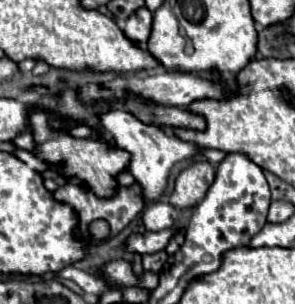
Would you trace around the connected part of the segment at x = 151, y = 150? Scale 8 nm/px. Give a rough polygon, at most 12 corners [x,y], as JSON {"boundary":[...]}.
{"boundary":[[112,107],[102,129],[130,153],[128,169],[146,201],[162,197],[168,171],[196,151],[226,157]]}

